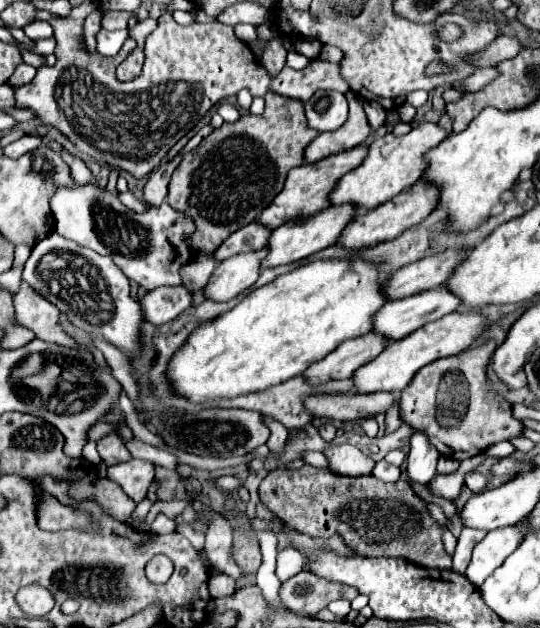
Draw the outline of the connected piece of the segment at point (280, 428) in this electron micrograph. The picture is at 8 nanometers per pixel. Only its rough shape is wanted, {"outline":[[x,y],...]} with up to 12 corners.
{"outline":[[265,417],[263,423],[269,427],[271,437],[269,449],[275,453],[283,451],[289,429],[279,421]]}

